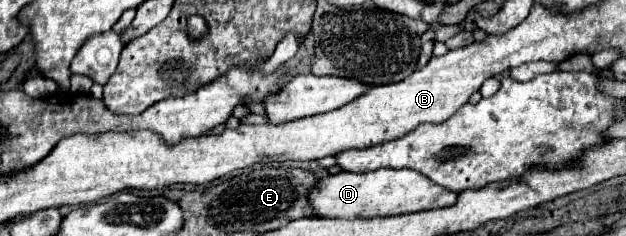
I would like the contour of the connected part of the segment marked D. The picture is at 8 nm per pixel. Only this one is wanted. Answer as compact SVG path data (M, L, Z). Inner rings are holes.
M375 170L367 174L339 172L327 176L319 186L309 192L309 202L321 218L375 218L375 216L397 216L409 212L423 212L435 208L447 208L457 202L457 194L433 184L427 176L403 170Z

